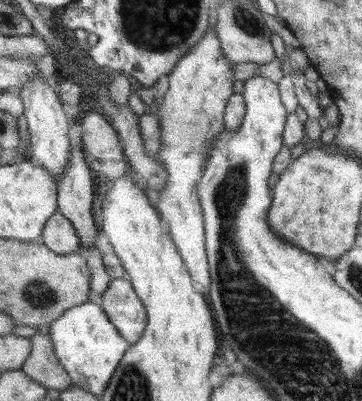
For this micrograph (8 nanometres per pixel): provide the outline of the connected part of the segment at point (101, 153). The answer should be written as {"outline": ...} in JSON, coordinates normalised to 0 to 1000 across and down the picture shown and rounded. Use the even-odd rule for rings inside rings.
{"outline":[[[240,279],[218,292],[215,304],[227,314],[227,374],[257,384],[276,404],[343,397],[326,329],[285,294],[285,287]]]}

